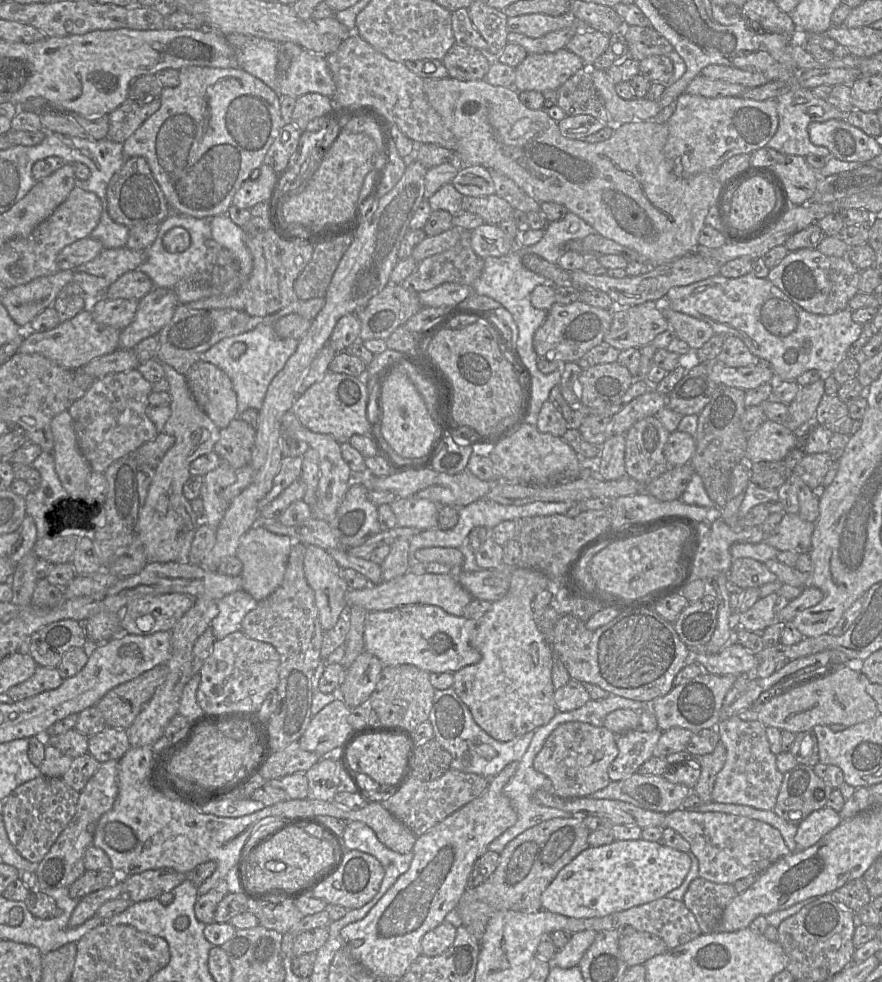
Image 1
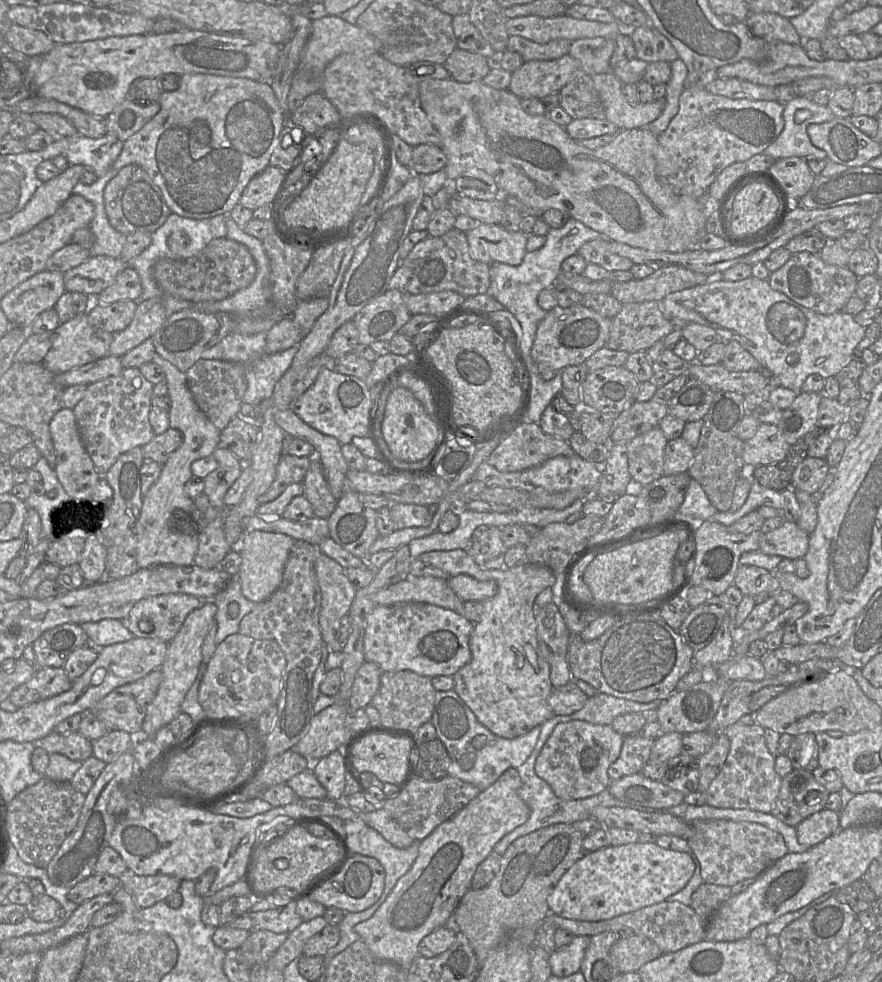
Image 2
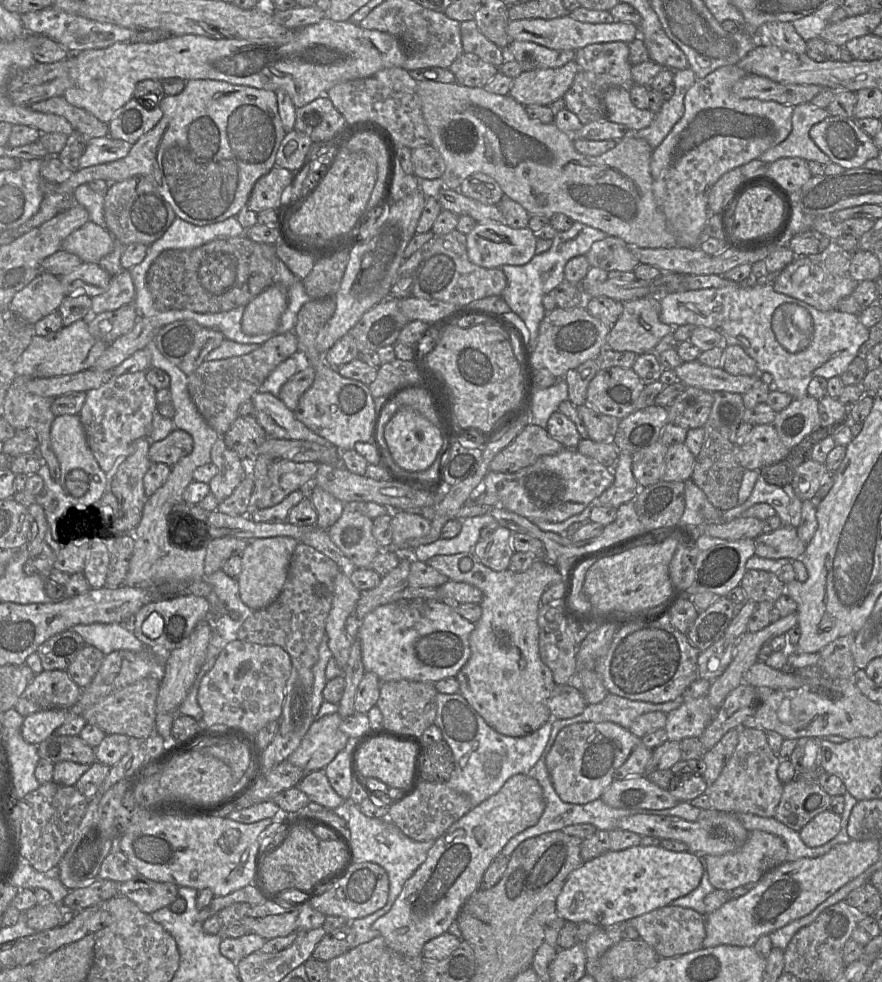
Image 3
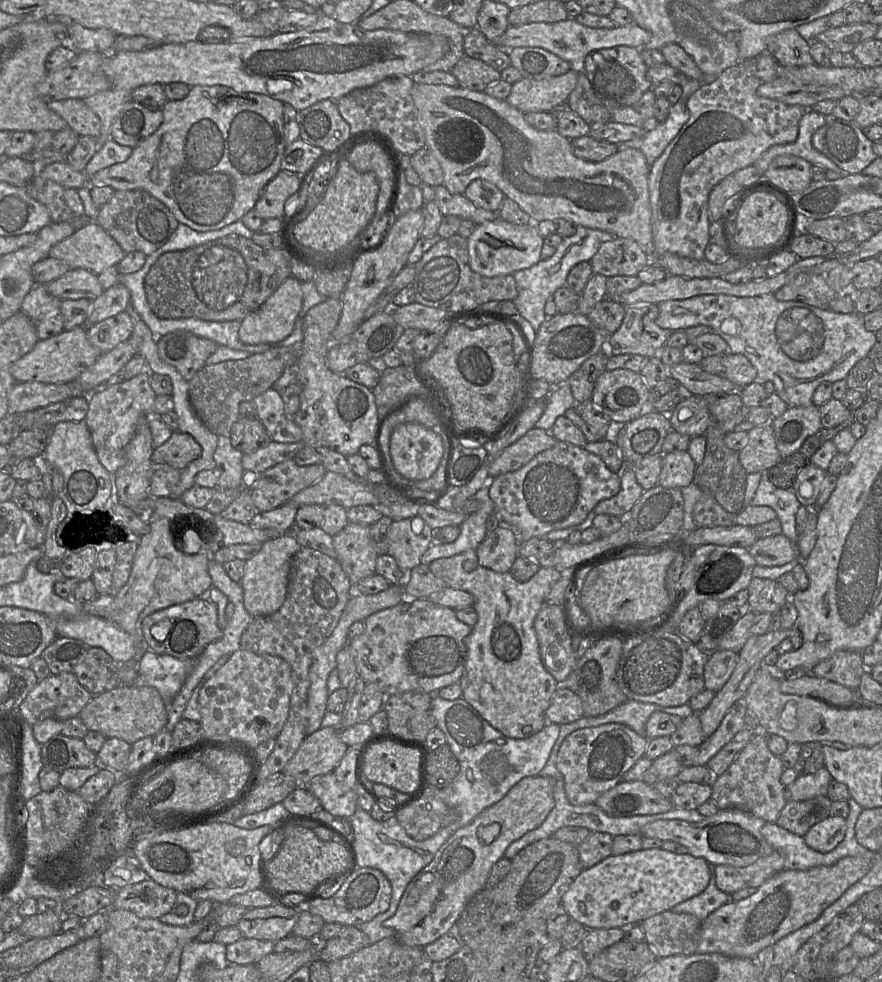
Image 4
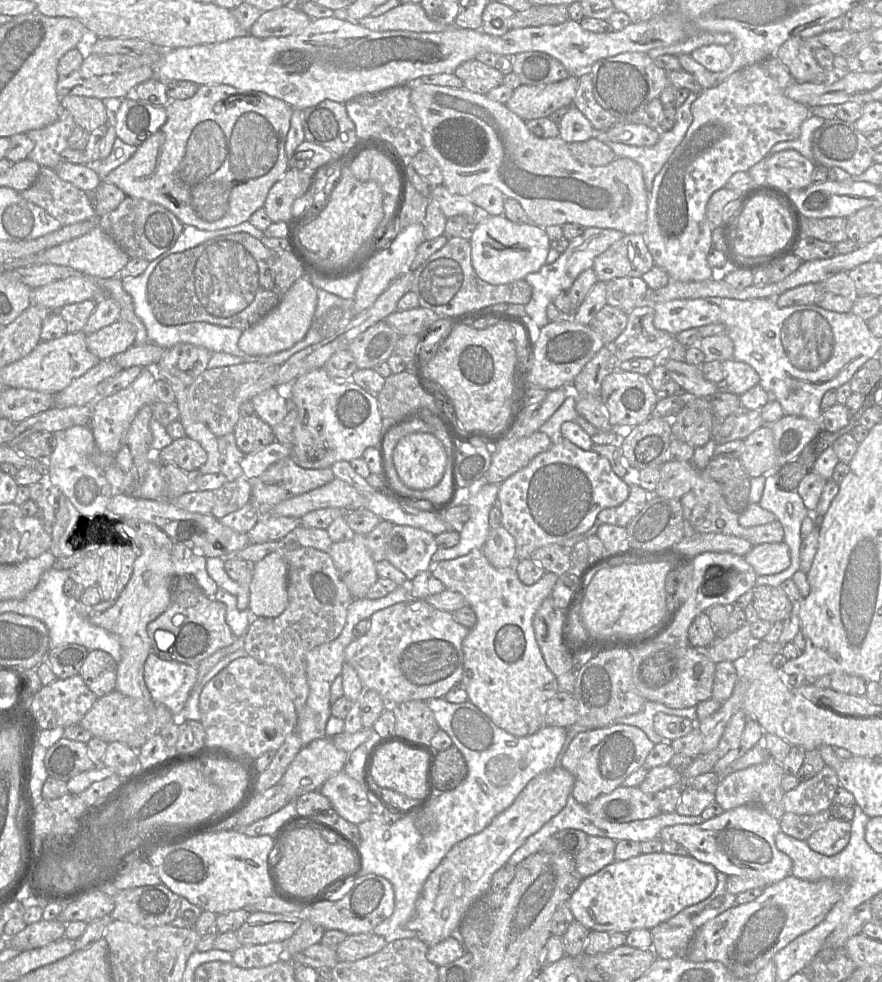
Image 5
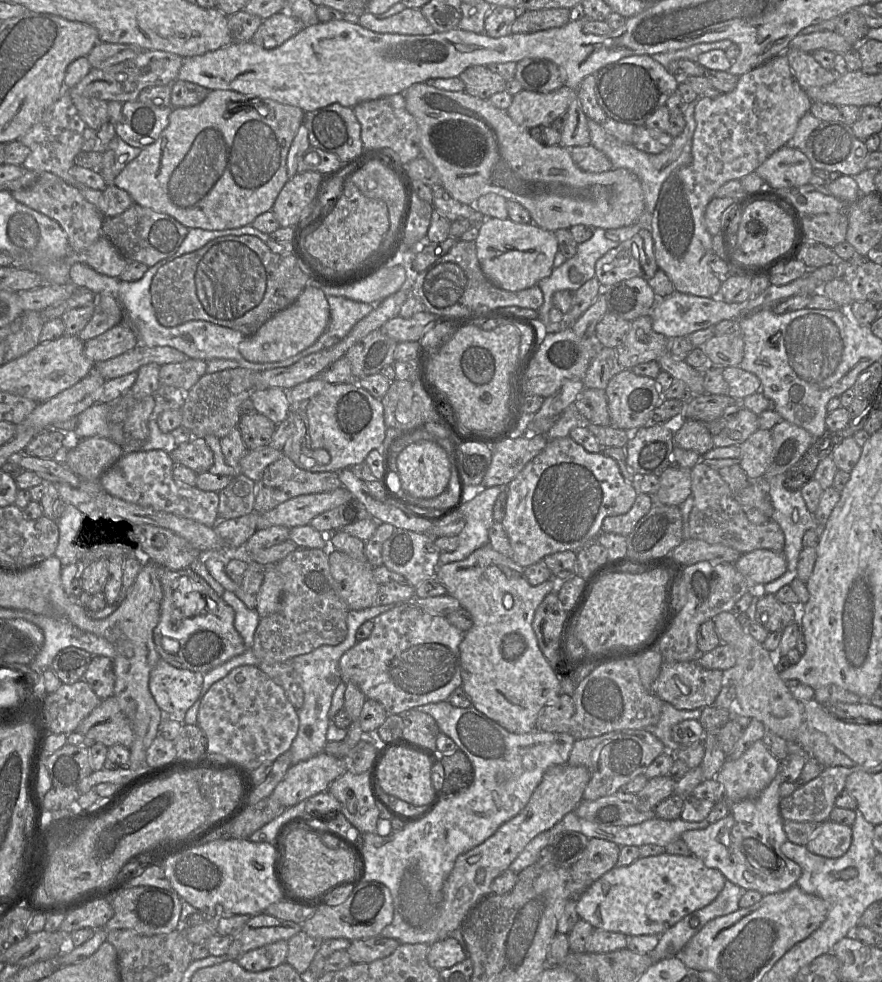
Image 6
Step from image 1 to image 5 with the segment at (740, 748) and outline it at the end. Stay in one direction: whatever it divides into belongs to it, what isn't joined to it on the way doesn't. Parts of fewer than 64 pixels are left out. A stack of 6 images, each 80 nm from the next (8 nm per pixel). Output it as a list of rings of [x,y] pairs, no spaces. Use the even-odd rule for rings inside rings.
[[[769,755],[769,758],[763,763],[737,770],[723,777],[715,792],[715,801],[724,810],[741,805],[759,806],[772,817],[780,820],[785,813],[783,805],[783,795],[785,792],[781,785],[784,775],[781,764]]]

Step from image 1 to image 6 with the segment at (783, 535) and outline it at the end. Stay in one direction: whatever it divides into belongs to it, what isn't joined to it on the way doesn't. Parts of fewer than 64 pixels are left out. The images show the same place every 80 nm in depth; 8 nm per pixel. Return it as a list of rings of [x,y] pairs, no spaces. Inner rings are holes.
[[[758,549],[741,555],[734,566],[754,591],[759,591],[762,585],[778,579],[787,570],[784,553],[767,549]]]

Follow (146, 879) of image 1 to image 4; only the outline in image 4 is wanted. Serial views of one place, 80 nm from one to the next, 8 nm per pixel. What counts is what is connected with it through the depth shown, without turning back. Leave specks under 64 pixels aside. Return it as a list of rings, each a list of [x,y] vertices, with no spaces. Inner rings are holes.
[[[146,880],[115,889],[112,908],[131,911],[141,918],[159,919],[172,911],[176,896],[175,890]]]

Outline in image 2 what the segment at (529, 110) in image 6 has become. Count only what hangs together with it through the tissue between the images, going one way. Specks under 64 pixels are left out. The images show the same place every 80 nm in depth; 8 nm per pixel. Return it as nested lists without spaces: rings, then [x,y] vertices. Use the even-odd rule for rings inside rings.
[[[569,54],[555,60],[531,60],[512,72],[508,90],[520,99],[559,93],[580,70],[579,62]]]

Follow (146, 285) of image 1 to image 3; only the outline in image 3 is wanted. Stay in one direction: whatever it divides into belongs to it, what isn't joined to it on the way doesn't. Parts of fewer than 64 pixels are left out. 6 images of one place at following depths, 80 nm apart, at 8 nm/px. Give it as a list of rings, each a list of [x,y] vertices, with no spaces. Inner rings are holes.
[[[122,270],[118,275],[112,277],[107,290],[93,298],[91,315],[97,315],[106,311],[132,304],[136,295],[135,286],[128,270]]]

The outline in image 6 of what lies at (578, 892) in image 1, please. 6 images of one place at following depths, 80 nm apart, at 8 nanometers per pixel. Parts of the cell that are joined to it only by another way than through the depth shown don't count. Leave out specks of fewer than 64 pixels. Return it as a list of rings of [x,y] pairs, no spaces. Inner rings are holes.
[[[670,855],[640,857],[629,866],[614,867],[596,880],[578,899],[579,917],[595,929],[621,932],[626,936],[662,935],[686,915],[699,910],[712,901],[724,888],[725,876],[717,869],[707,867],[694,855]]]

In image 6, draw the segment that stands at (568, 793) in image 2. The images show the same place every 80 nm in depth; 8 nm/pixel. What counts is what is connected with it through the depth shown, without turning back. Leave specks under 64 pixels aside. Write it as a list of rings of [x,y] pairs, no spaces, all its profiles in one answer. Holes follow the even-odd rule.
[[[622,730],[575,740],[567,764],[586,767],[591,775],[583,800],[596,800],[618,792],[640,774],[645,774],[657,756],[666,751],[664,744],[647,730]]]

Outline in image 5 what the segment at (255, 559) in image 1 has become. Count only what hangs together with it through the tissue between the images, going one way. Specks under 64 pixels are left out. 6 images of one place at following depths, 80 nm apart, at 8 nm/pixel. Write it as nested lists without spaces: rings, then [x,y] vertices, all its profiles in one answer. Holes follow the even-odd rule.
[[[285,551],[272,552],[253,564],[249,610],[257,617],[277,617],[287,606]]]

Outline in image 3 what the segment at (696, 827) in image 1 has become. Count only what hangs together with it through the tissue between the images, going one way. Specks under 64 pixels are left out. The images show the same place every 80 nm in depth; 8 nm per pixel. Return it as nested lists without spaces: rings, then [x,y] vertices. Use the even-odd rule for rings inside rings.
[[[761,830],[749,831],[745,843],[735,851],[723,855],[704,855],[708,879],[716,889],[732,891],[747,883],[757,883],[768,871],[783,864],[788,853],[785,841]]]

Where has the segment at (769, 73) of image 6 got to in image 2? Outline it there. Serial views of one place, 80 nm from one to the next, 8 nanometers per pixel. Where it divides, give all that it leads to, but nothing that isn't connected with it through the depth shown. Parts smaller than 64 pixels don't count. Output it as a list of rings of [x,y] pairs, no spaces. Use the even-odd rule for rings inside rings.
[[[716,71],[689,88],[679,98],[679,110],[667,129],[658,136],[656,147],[657,177],[669,185],[675,193],[702,199],[716,177],[736,162],[746,162],[752,156],[763,153],[781,134],[784,128],[784,104],[778,101],[731,99],[707,91],[706,84],[717,79]]]

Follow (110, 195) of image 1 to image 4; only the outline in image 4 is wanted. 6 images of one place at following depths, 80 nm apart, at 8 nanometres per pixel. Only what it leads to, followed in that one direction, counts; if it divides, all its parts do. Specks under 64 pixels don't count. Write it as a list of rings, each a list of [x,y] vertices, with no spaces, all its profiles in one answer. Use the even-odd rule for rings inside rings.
[[[141,189],[115,191],[111,199],[99,208],[95,221],[125,253],[140,251],[146,256],[167,243],[179,224],[164,203]]]

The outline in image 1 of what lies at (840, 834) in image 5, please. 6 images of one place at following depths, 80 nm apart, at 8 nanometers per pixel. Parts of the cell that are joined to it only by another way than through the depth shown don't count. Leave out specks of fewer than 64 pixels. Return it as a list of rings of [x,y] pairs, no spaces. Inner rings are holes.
[[[825,806],[813,811],[798,826],[795,835],[797,851],[816,844],[825,834],[841,823],[839,812]]]

